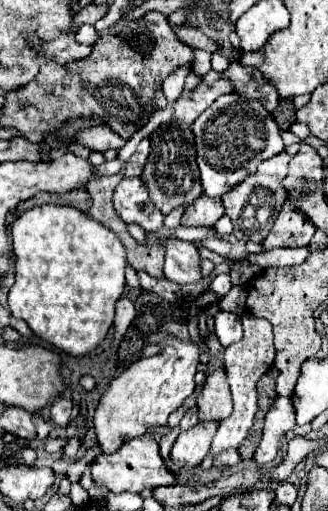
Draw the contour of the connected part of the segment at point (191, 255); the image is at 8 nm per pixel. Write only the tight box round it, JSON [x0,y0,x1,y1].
[160,237,200,285]

